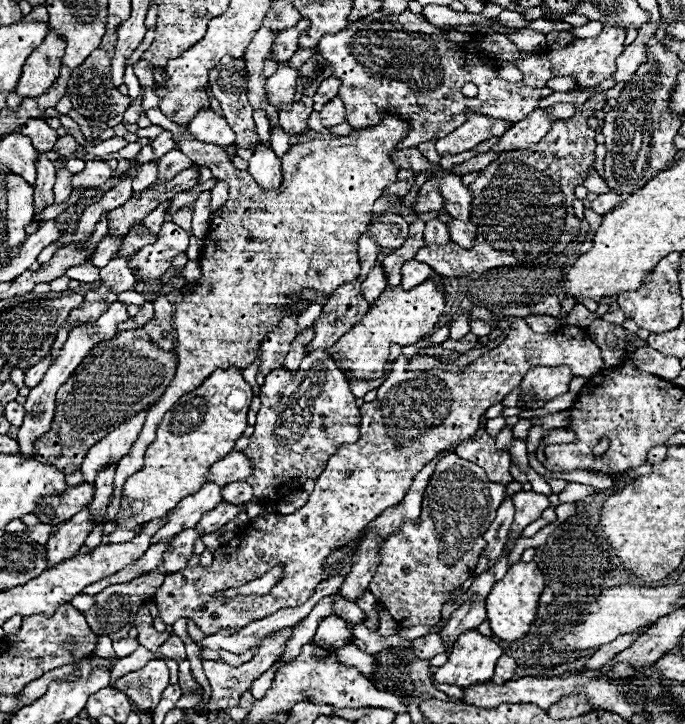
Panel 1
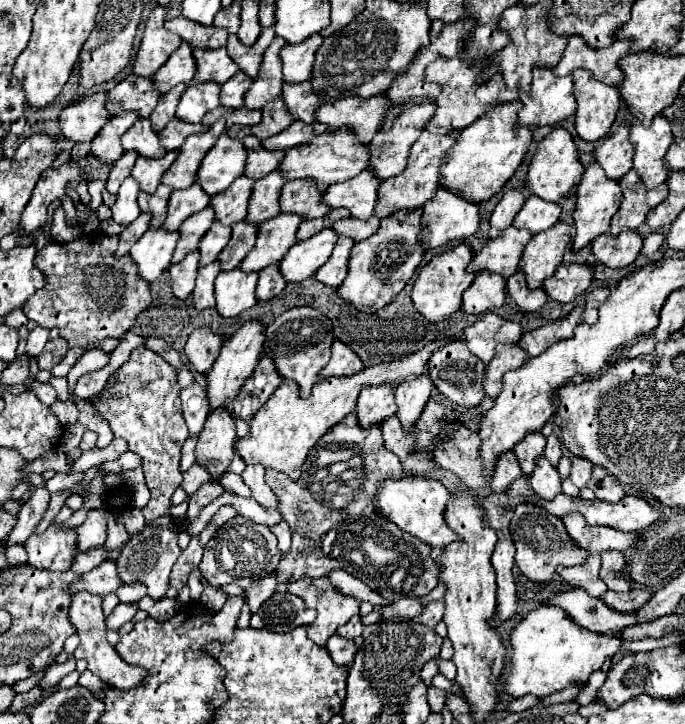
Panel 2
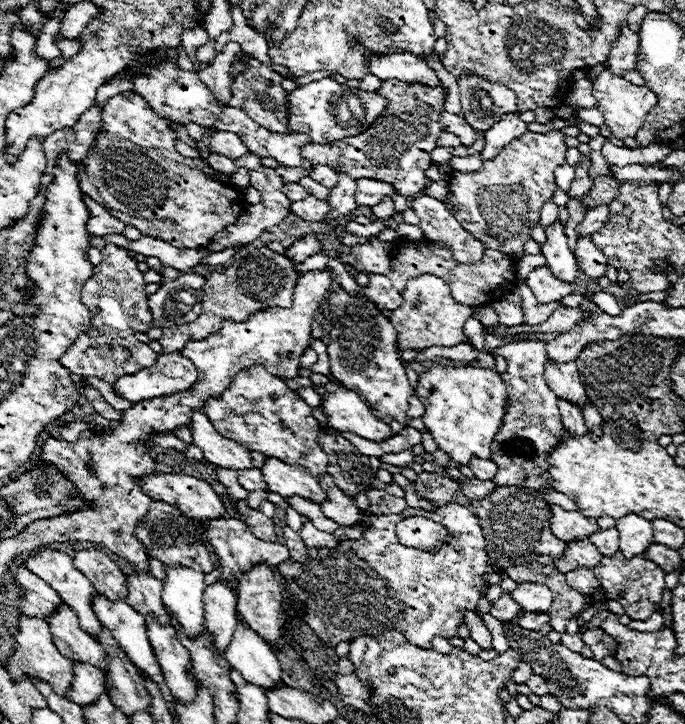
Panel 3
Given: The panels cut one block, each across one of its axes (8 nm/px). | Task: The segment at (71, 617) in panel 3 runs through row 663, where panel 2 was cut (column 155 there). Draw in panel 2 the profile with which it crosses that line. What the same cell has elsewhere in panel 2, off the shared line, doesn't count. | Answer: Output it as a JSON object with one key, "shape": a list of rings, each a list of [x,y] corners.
{"shape":[[[130,74],[108,92],[108,112],[114,116],[126,110],[136,110],[146,118],[156,108],[158,98],[160,92],[156,90],[152,78]]]}

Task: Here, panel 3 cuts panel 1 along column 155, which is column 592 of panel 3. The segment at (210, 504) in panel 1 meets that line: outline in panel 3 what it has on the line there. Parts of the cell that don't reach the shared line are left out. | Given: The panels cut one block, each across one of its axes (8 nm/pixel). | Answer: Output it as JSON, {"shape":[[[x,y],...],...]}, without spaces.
{"shape":[[[608,528],[608,530],[596,532],[596,536],[590,536],[590,542],[604,556],[614,556],[616,552],[620,552],[620,536],[618,536],[616,528]]]}

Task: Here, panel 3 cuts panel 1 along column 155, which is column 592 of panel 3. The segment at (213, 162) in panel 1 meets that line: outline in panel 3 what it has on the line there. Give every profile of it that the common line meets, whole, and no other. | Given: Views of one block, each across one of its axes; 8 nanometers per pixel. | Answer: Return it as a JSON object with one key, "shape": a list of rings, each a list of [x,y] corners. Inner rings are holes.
{"shape":[[[578,108],[578,110],[576,110],[576,116],[578,116],[582,122],[594,124],[594,126],[602,126],[602,122],[604,122],[600,110],[596,110],[596,108]],[[588,402],[582,412],[584,412],[584,424],[586,424],[586,428],[592,432],[592,440],[600,440],[600,438],[602,438],[602,428],[600,428],[602,418],[600,418],[600,414],[596,412],[596,406],[592,406],[592,404]]]}

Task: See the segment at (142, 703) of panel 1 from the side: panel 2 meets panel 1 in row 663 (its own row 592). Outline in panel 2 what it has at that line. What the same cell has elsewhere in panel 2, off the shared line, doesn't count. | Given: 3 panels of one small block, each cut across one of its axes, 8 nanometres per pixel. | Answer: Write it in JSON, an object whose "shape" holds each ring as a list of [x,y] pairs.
{"shape":[[[146,526],[138,536],[134,536],[118,556],[118,572],[120,578],[126,584],[132,582],[144,582],[148,586],[148,596],[152,600],[164,598],[164,592],[168,590],[168,576],[172,566],[176,564],[178,556],[182,554],[178,546],[178,532],[174,528],[164,528],[164,526]]]}

